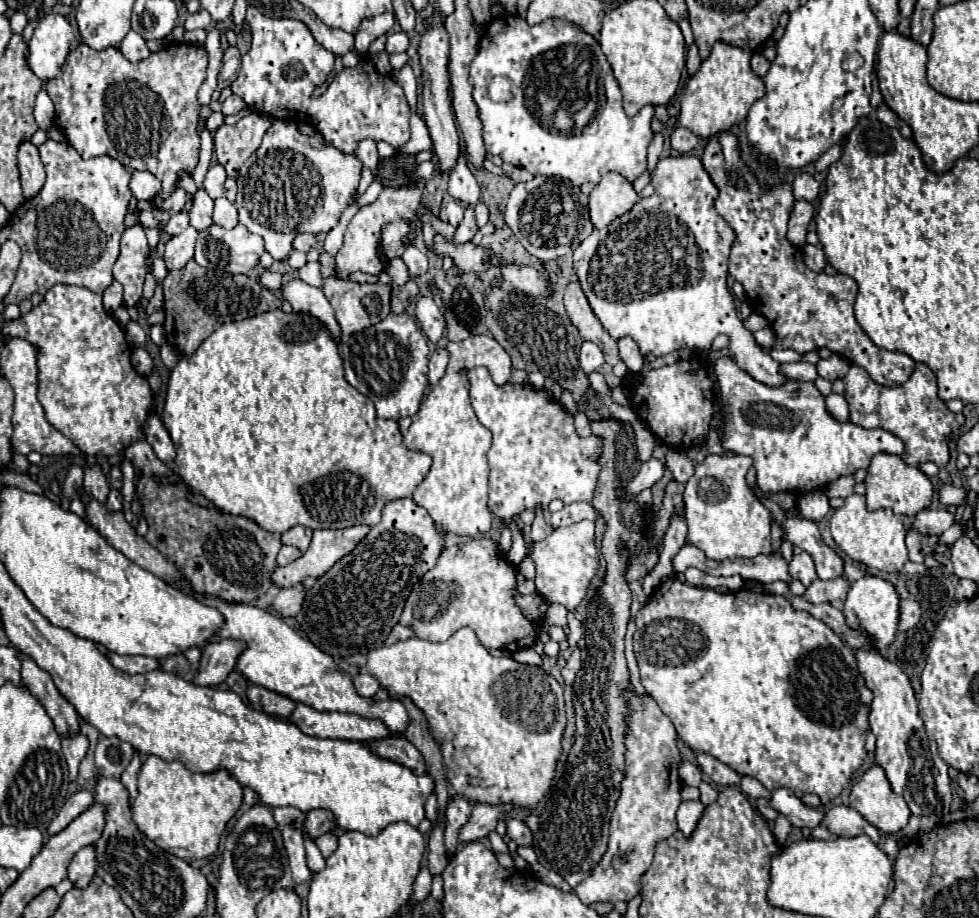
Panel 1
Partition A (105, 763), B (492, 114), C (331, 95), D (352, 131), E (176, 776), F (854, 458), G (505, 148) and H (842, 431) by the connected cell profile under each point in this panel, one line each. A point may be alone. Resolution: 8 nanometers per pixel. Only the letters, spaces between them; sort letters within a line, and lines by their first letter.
A
B G
C D
E
F H

